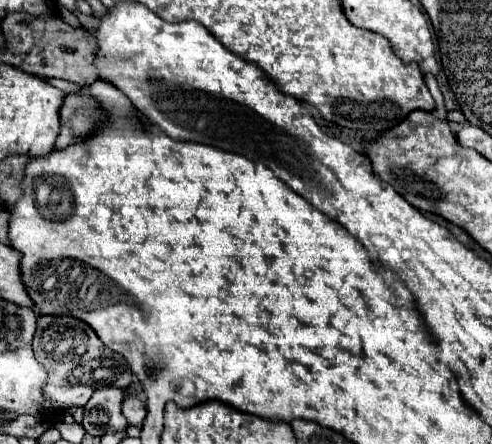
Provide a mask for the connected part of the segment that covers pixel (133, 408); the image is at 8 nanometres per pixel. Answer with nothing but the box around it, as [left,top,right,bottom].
[121,395,147,425]

